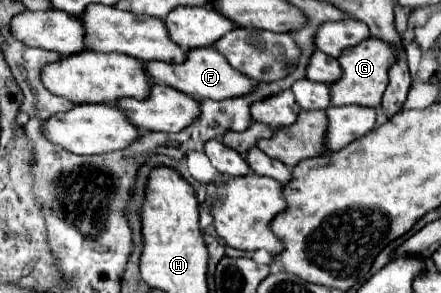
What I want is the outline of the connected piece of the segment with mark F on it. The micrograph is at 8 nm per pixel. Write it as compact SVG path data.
M210 46L204 48L192 48L188 50L188 60L180 62L180 64L166 64L166 62L144 62L146 74L150 76L150 80L154 80L156 84L166 84L172 86L174 90L180 90L196 100L200 98L210 98L210 100L224 100L224 98L234 98L234 96L242 96L254 90L256 82L244 74L240 74L238 70L234 70L224 56L220 56L216 50L212 50Z

